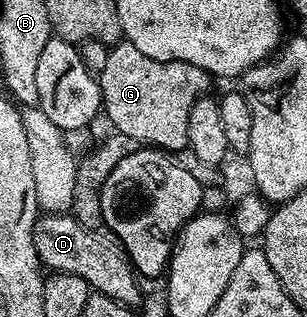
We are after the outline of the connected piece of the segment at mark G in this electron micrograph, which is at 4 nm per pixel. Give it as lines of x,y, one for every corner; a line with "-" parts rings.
125,39
118,42
116,45
109,46
106,58
102,61
102,70
97,70
96,76
98,78
98,86
102,92
102,113
107,117
112,124
115,125
117,132
123,137
128,139
136,139
139,146
153,147
163,151
174,151
170,149
183,149
187,148
188,141
188,115
192,110
192,105
196,103
199,97
207,92
206,89
212,82
211,74
205,73
200,67
196,67
192,63
184,63
183,61
157,61
156,59
148,59
148,55
144,55
144,51
136,51
136,47
132,47
132,43

